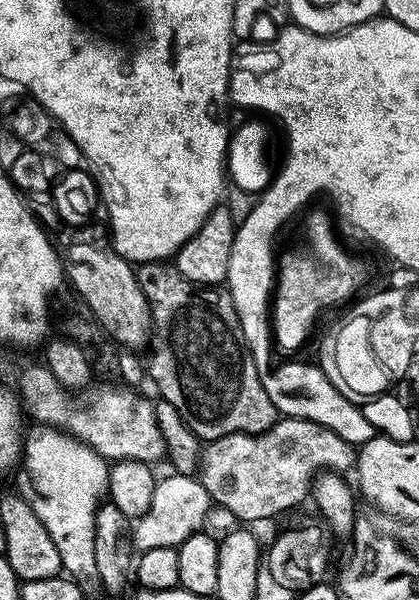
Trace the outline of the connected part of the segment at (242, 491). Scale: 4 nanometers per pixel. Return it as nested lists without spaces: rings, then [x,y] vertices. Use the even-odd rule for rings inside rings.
[[[279,417],[274,426],[262,434],[232,434],[214,441],[207,441],[200,454],[200,481],[210,493],[211,503],[223,506],[239,518],[239,523],[254,524],[265,518],[274,518],[302,501],[307,501],[312,490],[312,479],[321,471],[346,472],[356,462],[356,450],[336,432],[303,418]]]

